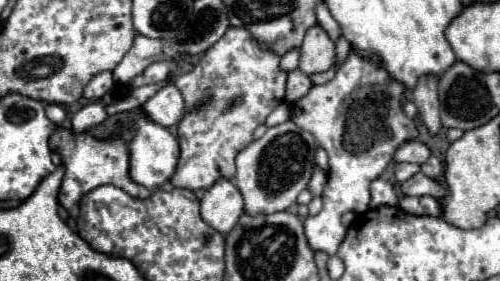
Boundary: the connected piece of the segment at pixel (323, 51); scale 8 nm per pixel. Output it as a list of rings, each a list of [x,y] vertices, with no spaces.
[[[320,25],[308,29],[304,43],[300,47],[298,69],[310,77],[314,73],[328,71],[332,65],[334,65],[334,43],[330,41],[328,33]]]

